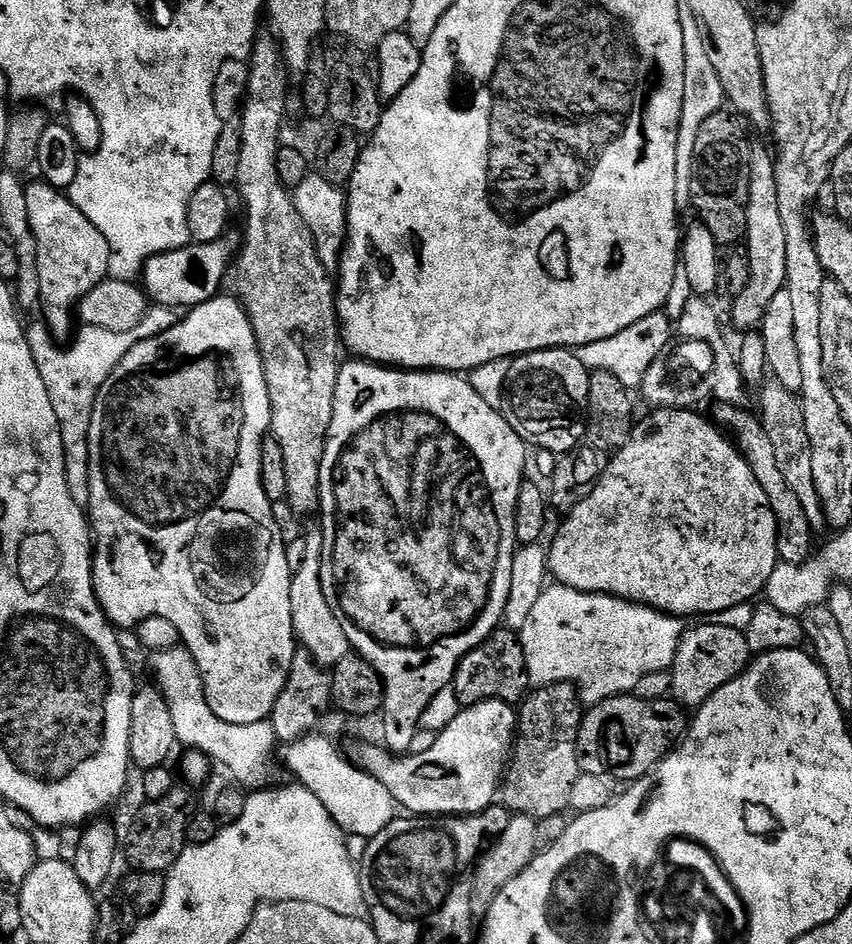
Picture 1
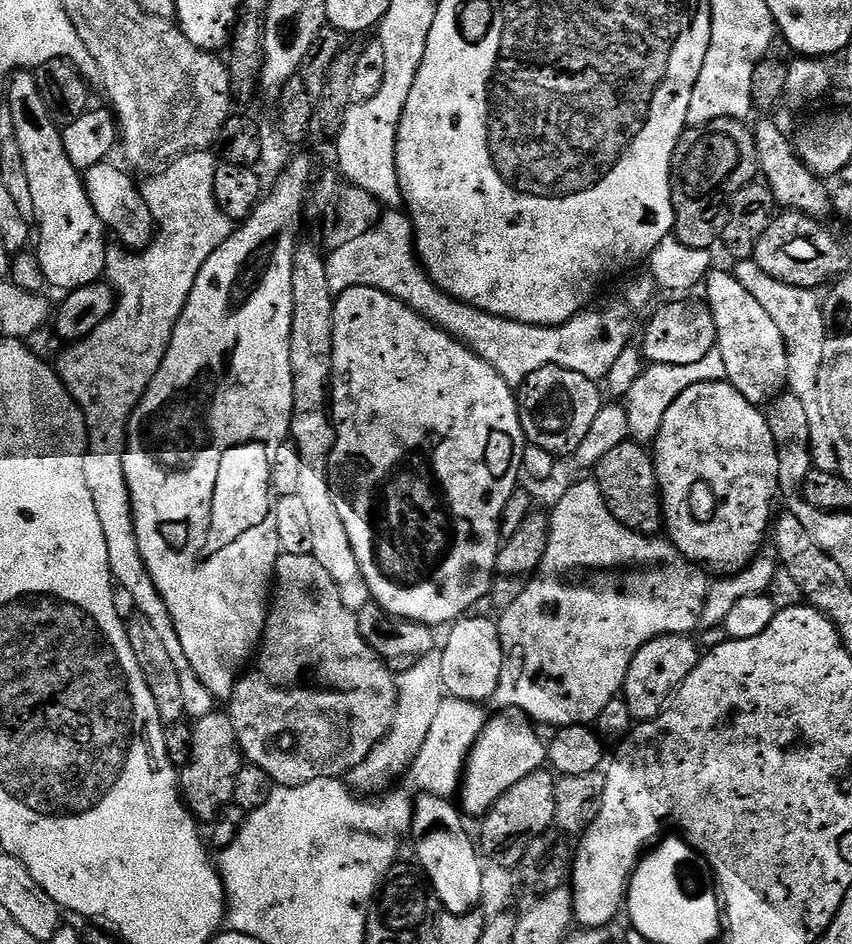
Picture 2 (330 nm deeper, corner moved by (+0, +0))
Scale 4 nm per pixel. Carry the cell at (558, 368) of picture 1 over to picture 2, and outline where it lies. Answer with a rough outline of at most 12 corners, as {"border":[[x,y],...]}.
{"border":[[551,364],[520,385],[525,441],[571,457],[601,385]]}

